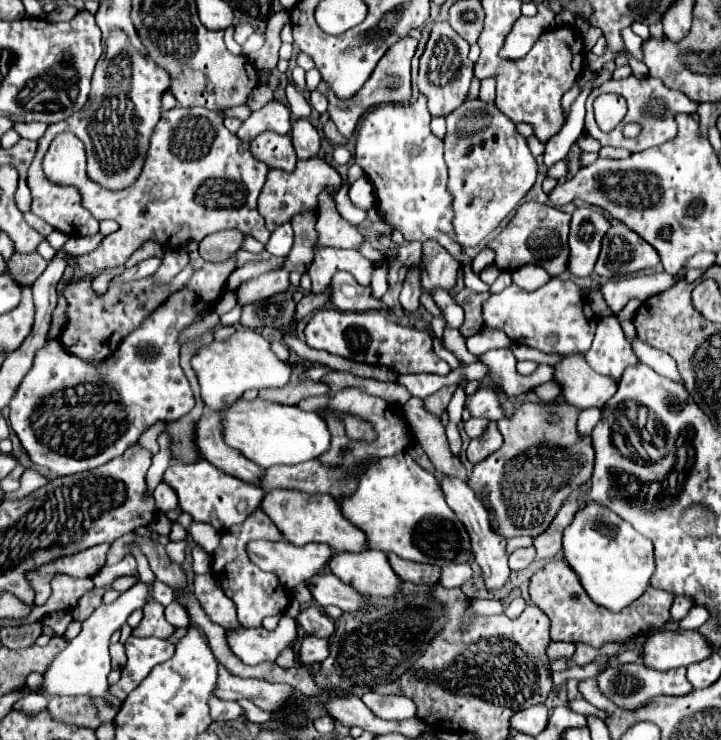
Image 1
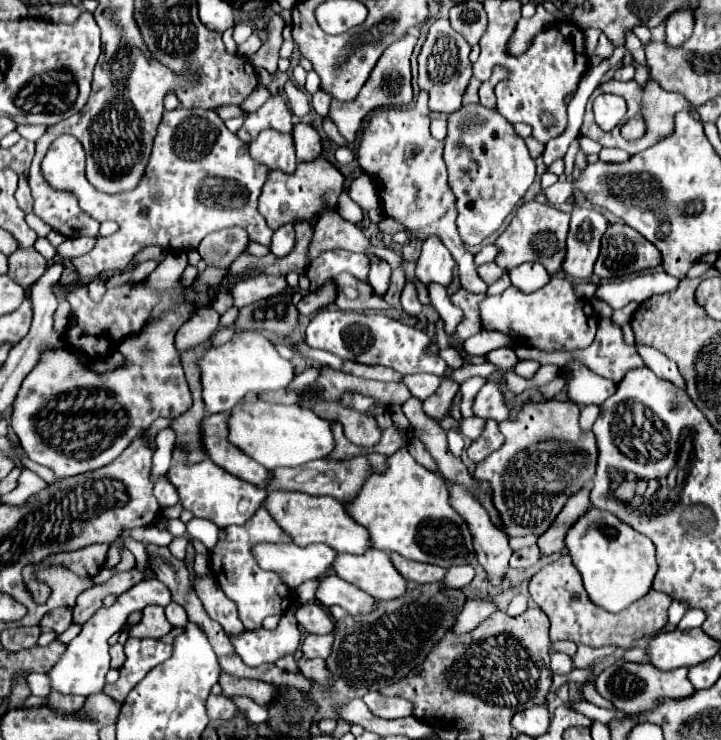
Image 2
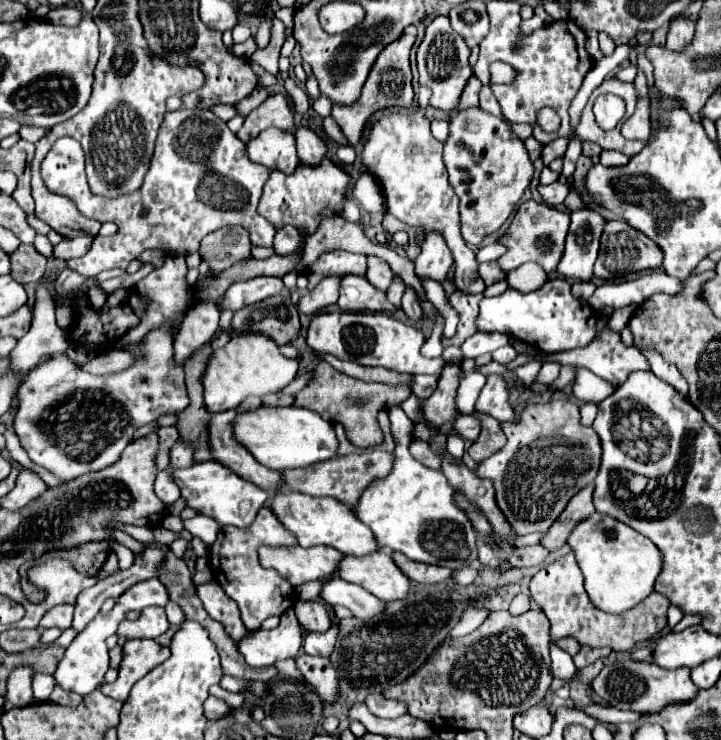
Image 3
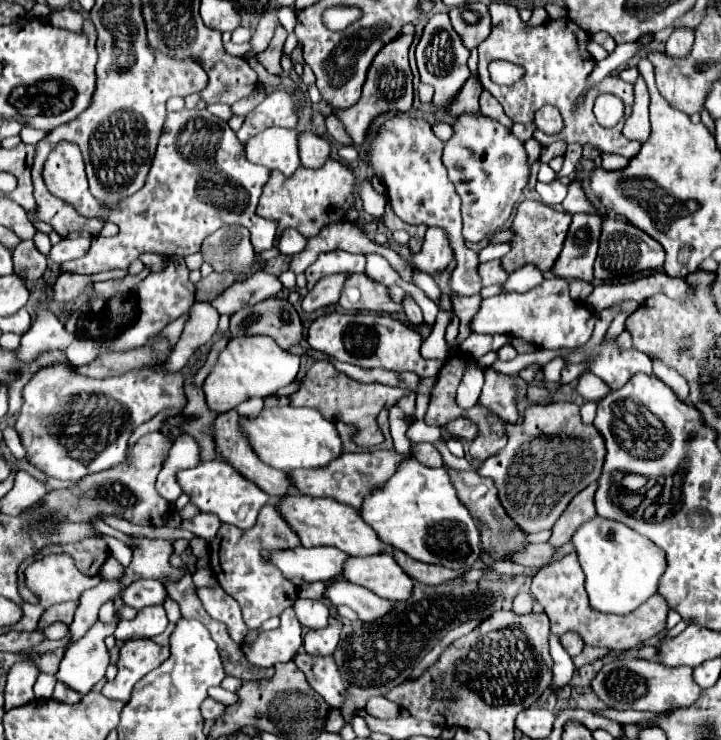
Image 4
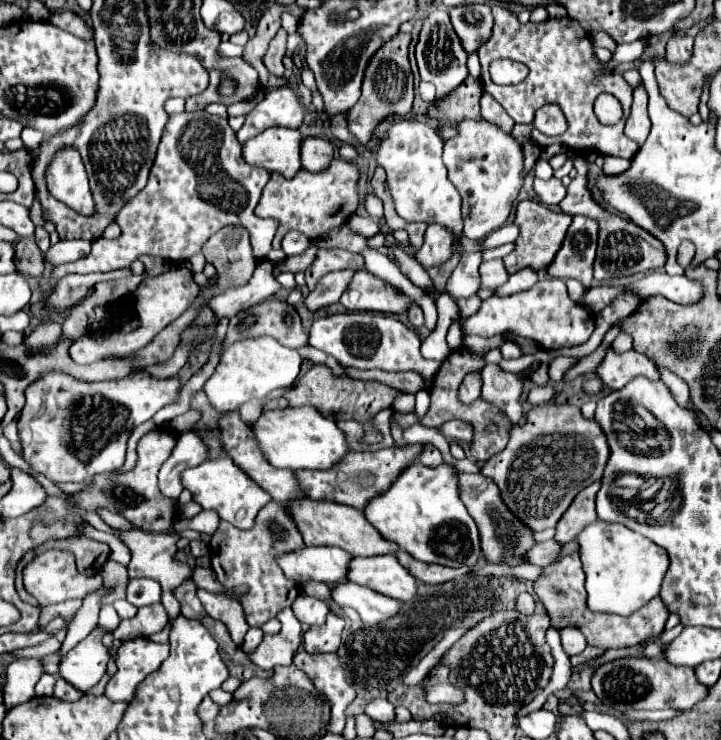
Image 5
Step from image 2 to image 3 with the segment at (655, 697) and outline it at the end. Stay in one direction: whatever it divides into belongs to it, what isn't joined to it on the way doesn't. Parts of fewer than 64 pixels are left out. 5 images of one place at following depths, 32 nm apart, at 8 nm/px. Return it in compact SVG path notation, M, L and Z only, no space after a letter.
M618 658L616 662L602 668L602 672L594 678L592 690L610 706L618 710L634 710L634 712L660 712L662 708L670 704L684 704L692 702L698 694L698 688L694 686L690 678L688 668L674 668L666 670L660 668L654 662L638 662L632 658Z

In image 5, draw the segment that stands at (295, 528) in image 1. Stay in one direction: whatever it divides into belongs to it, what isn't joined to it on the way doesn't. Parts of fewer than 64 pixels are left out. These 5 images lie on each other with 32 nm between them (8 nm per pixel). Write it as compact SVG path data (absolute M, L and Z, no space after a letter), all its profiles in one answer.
M300 498L288 504L292 518L296 520L306 546L338 546L352 556L378 556L378 554L396 554L398 546L380 536L380 532L366 520L362 510L344 508L340 504L314 502L312 498Z

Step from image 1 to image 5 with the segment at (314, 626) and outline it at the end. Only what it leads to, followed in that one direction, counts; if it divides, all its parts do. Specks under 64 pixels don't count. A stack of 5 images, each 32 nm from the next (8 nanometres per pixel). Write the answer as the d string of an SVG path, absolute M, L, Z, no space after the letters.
M298 596L292 602L292 610L296 614L296 618L306 624L306 626L316 626L316 624L324 624L330 608L324 600L312 598L312 596Z

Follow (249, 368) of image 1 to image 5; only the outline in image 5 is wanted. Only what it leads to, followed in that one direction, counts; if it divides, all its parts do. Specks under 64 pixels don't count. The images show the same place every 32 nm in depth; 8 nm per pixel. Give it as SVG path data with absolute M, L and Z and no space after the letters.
M256 338L256 340L240 340L232 344L232 348L224 350L220 364L214 374L208 378L204 390L210 398L210 404L218 412L236 412L248 400L262 400L274 390L288 388L296 382L302 366L302 356L294 348L282 346L272 338Z

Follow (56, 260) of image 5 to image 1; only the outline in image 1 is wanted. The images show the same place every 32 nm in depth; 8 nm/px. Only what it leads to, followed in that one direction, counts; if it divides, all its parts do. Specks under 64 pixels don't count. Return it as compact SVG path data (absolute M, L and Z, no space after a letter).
M96 234L96 236L78 236L78 238L68 238L68 242L62 246L64 254L66 256L82 256L82 254L88 254L92 252L102 240L102 234Z

